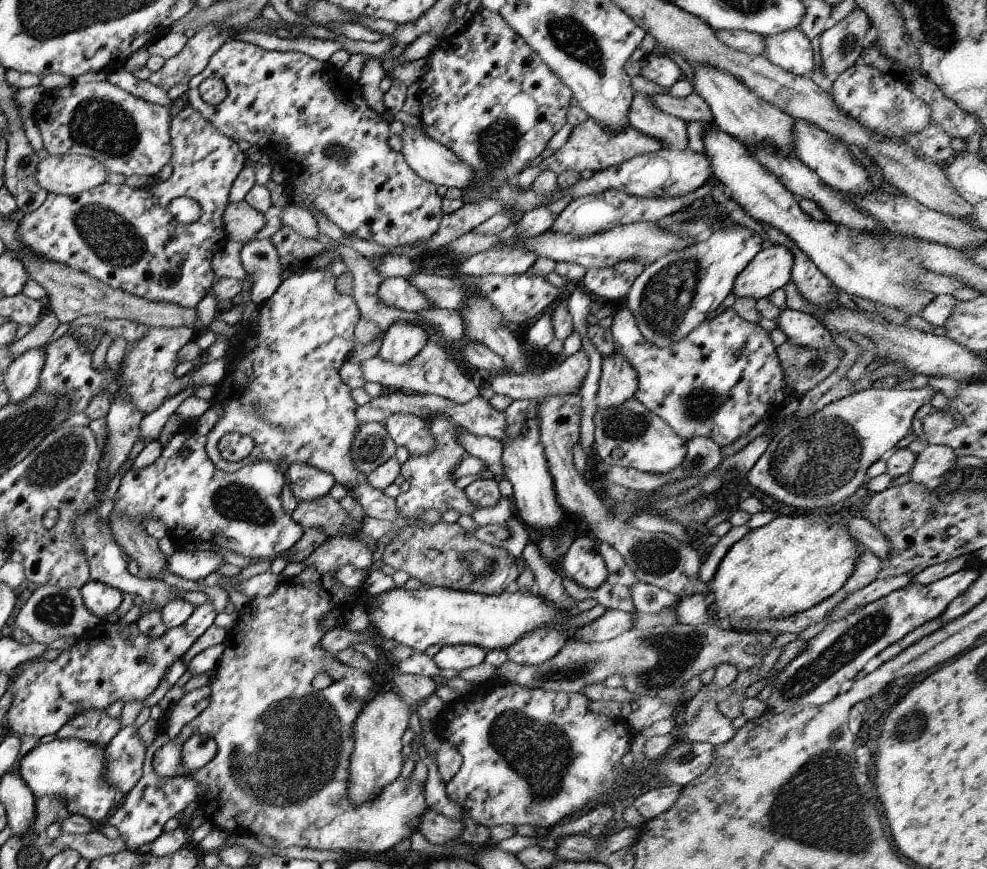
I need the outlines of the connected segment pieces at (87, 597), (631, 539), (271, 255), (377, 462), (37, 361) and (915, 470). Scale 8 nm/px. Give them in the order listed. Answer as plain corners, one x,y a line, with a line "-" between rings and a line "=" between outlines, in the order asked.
87,582
81,588
81,598
85,608
91,614
95,614
95,618
105,620
109,614
113,614
119,608
123,594
117,588
111,588
103,582
=
579,390
575,394
567,396
551,396
543,400
535,400
537,404
537,428
539,428
539,440
545,448
545,458
549,464
551,478
555,482
555,492
557,492
557,504
563,508
567,518
581,520
587,524
589,532
603,544
613,546
621,556
627,568
635,572
637,582
653,584
657,588
665,588
667,592
683,598
695,592
701,592
703,596
709,594
707,584
699,580
699,556
697,550
693,550
687,542
681,542
673,538
671,534
649,534
641,532
631,524
621,522
597,498
593,492
587,476
581,476
575,466
573,466
573,448
579,442
579,412
581,412
581,396
=
253,240
243,244
241,264
243,270
253,276
253,300
261,302
275,294
285,272
279,266
279,256
271,240
=
377,422
361,424
359,432
351,442
353,464
355,468
359,468
361,474
369,476
375,468
379,468
381,464
395,456
395,448
397,446
383,424
=
45,346
27,350
13,360
3,376
3,386
9,396
9,404
23,404
33,396
39,386
39,374
45,364
=
927,444
921,454
917,454
915,464
909,472
911,484
921,484
929,492
933,492
943,480
947,470
955,462
955,452
951,446
933,446

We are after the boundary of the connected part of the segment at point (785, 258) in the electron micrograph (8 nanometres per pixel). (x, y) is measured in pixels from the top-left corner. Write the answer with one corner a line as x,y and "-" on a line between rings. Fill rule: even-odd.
767,246
737,274
731,294
737,300
749,298
757,302
759,298
767,298
773,290
791,282
791,268
793,254
785,246

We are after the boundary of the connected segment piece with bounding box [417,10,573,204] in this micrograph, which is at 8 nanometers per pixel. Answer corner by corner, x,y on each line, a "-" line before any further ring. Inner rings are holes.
479,10
471,14
467,28
459,34
441,36
429,58
429,70
419,80
419,104
421,104
421,128
427,138
449,148
459,160
469,164
475,174
473,184
463,190
465,202
485,202
491,198
497,186
513,182
521,168
539,156
549,138
565,124
565,112
573,92
563,80
533,52
521,36
513,32
501,14

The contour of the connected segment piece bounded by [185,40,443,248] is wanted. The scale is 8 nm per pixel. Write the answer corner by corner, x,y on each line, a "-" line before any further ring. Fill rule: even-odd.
227,40
209,58
203,72
189,80
185,100
233,142
247,140
263,154
269,154
273,162
279,162
287,172
285,188
289,204
323,214
325,220
333,222
347,236
393,248
427,242
437,232
443,216
441,198
435,194
437,186
419,178
409,168
403,154
393,152
387,146
387,140
391,138
389,122
381,120
381,116
363,100
361,88
349,82
341,70
333,70
329,62
319,62
303,52
267,52
251,44
-
205,78
221,78
227,90
225,98
215,106
205,104
199,98
197,86

